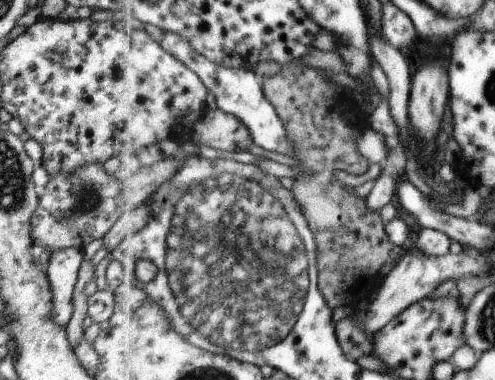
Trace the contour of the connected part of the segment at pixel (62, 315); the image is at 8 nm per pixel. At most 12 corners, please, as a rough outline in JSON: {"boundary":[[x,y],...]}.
{"boundary":[[51,251],[44,271],[52,292],[51,318],[72,313],[72,288],[85,253]]}

